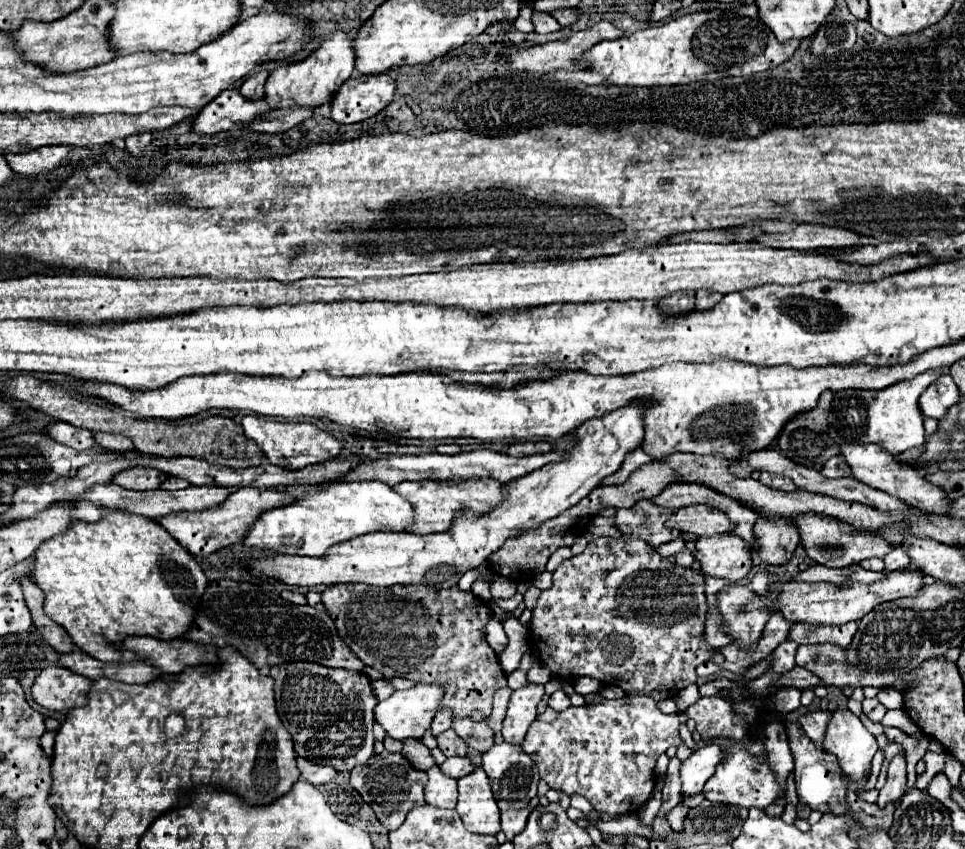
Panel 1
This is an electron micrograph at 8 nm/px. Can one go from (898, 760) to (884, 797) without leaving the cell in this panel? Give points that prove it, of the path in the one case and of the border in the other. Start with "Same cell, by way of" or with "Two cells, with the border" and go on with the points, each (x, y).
Same cell, by way of (898, 781)

